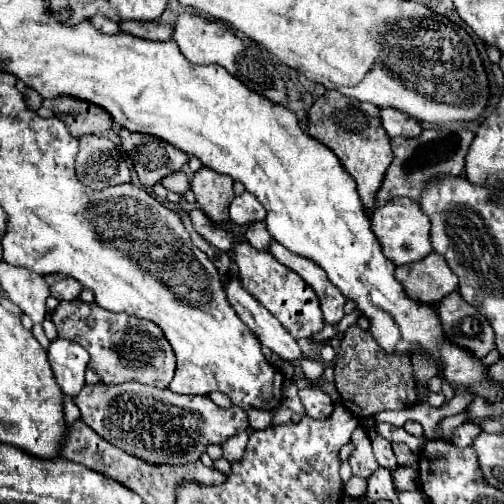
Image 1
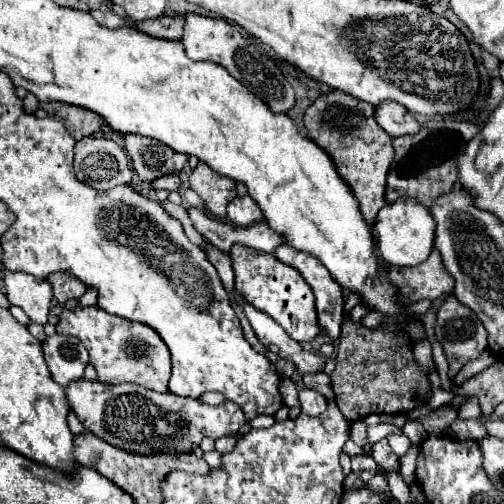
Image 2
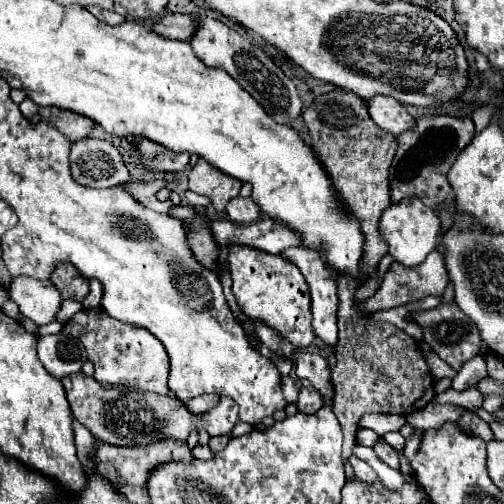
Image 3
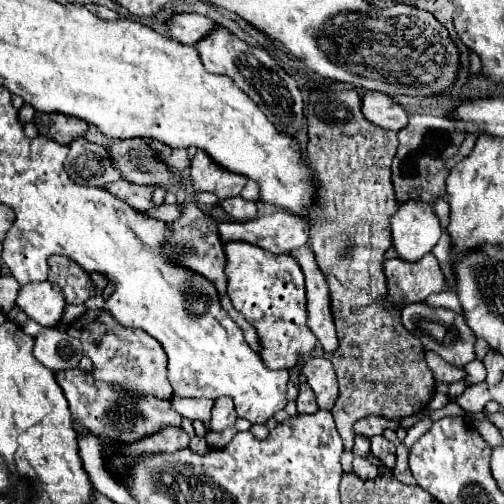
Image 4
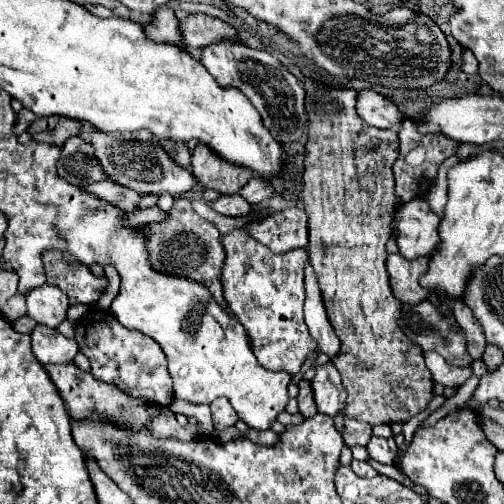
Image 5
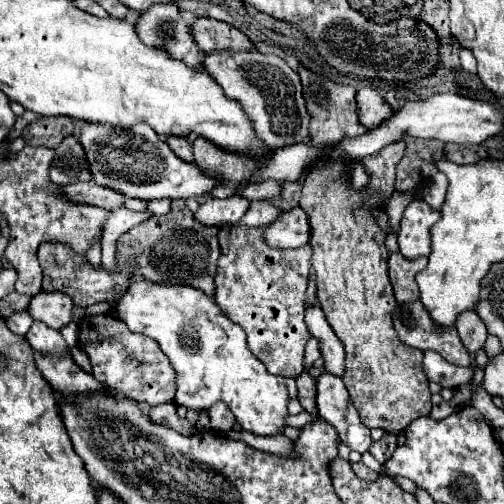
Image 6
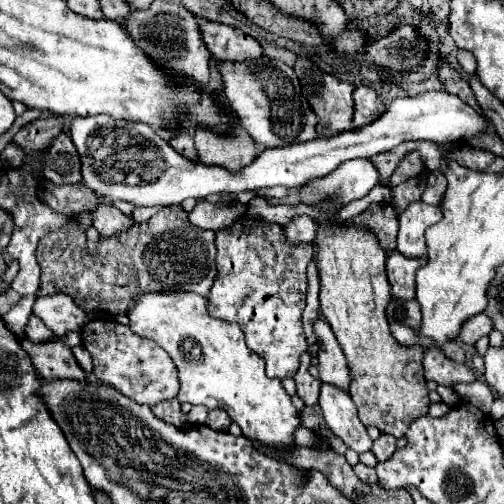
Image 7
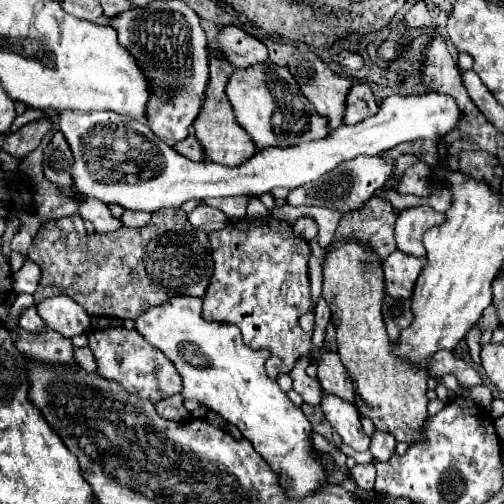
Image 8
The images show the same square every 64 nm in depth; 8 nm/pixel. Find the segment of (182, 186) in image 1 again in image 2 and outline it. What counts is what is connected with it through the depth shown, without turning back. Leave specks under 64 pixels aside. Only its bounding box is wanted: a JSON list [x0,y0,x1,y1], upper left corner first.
[150,174,182,190]

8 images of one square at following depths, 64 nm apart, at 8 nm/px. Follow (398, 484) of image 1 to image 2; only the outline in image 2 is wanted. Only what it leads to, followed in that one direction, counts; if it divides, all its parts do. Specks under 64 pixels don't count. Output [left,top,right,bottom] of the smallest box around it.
[400,450,418,486]

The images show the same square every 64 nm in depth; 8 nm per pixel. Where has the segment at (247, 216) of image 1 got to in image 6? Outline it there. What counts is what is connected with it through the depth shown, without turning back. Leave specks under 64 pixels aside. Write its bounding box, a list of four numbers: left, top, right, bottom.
[194,196,250,226]

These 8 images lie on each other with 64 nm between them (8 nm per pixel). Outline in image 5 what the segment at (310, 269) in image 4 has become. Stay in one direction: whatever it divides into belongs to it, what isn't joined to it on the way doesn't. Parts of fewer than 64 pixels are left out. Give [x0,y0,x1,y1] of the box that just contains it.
[304,262,340,356]

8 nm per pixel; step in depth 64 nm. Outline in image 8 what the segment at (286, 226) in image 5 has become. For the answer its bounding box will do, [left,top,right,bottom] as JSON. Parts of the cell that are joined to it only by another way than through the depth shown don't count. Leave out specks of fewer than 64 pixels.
[294,218,318,240]

